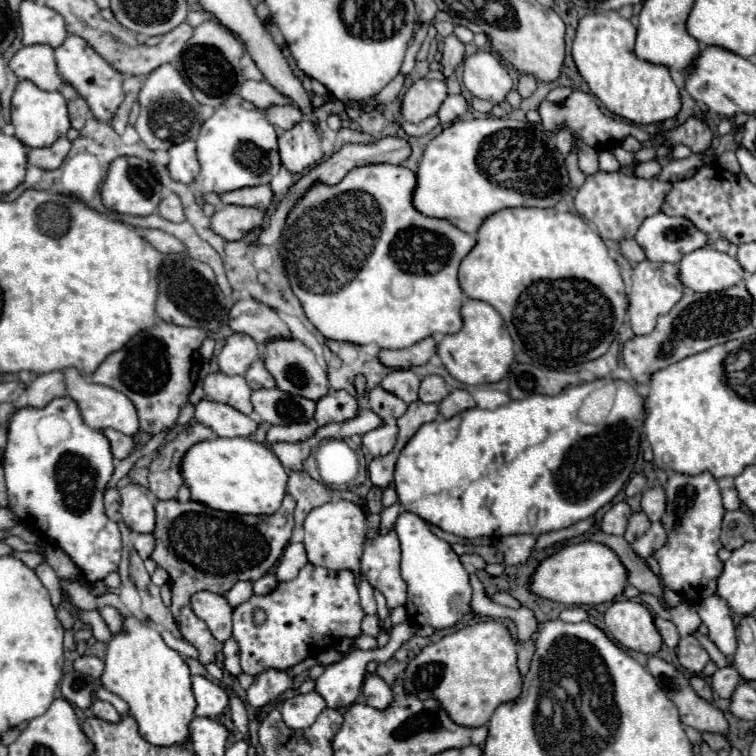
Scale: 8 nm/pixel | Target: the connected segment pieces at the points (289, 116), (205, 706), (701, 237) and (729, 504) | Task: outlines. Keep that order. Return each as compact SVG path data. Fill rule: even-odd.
M287 104L287 106L271 106L271 108L267 108L265 116L267 116L267 120L273 126L277 126L281 130L289 130L297 122L303 120L303 112L297 106L293 106L293 104Z
M193 676L193 692L195 692L195 700L197 700L197 710L195 710L197 716L215 718L229 704L227 692L205 676Z
M657 212L649 216L637 230L637 244L651 262L681 262L693 250L705 248L709 238L691 220Z
M727 488L721 492L725 496L725 510L739 510L741 508L741 502L737 498L737 492L735 488Z

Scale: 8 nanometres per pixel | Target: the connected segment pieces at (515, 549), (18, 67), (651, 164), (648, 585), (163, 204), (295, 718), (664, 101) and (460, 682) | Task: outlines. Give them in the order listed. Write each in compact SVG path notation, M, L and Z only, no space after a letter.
M519 534L519 536L505 536L497 540L497 548L505 554L503 564L505 566L517 566L527 562L533 546L535 546L535 536L529 534Z
M23 46L9 62L9 68L19 80L31 80L41 90L59 90L63 84L57 74L53 48L47 46Z
M657 160L637 164L637 168L635 168L635 174L643 176L643 178L655 178L659 172L661 172L661 164Z
M595 532L595 534L591 534L591 540L609 546L621 558L621 562L625 564L625 568L629 572L629 584L631 586L635 586L639 592L647 592L647 594L657 596L665 604L663 584L661 584L659 576L653 574L649 564L645 564L645 558L641 558L623 536L611 536L605 532Z
M167 194L167 196L159 202L157 212L159 212L161 218L165 218L165 220L169 220L169 222L183 222L183 220L185 220L181 200L179 200L179 196L175 196L175 194Z
M309 692L285 700L279 712L287 728L301 730L301 728L309 728L323 708L325 708L325 700L317 692Z
M619 12L587 14L579 20L577 26L577 36L573 42L573 60L583 80L589 84L591 92L613 114L639 126L675 118L681 110L681 100L669 70L665 66L639 60L633 52L633 44L635 26Z
M499 620L471 624L425 646L403 672L403 688L407 694L419 700L437 700L455 724L467 728L485 726L499 704L519 696L521 684L515 642Z

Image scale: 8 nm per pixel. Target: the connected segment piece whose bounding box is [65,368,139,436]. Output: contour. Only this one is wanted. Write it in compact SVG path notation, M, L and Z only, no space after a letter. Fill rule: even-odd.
M75 368L65 370L65 386L67 386L67 396L73 398L79 406L79 410L81 410L83 422L89 424L91 428L95 428L95 430L113 428L113 430L117 430L121 434L127 434L127 436L133 436L139 430L139 418L137 418L135 406L121 392L115 392L113 388L89 382Z

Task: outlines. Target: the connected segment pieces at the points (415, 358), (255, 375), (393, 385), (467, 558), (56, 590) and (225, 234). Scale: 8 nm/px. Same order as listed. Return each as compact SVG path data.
M425 338L409 348L403 350L381 350L379 360L391 368L411 368L411 366L421 366L427 364L429 358L437 352L437 342L435 338Z
M263 358L255 360L255 364L245 374L245 380L247 380L247 384L249 384L251 390L257 390L257 388L275 388L275 380L267 372L267 368L263 364Z
M393 370L381 380L381 386L399 396L403 402L411 404L417 400L417 390L419 390L419 376L413 370Z
M463 554L461 562L469 570L483 570L485 568L485 560L481 556L477 556L477 554Z
M39 564L37 568L35 568L35 574L37 574L37 578L41 580L41 584L49 590L49 596L51 596L51 602L53 602L53 606L55 606L55 610L59 608L59 602L61 602L61 592L63 592L63 588L61 588L61 584L59 584L59 578L57 578L57 574L55 574L55 570L49 566L49 564Z
M223 206L211 216L211 230L225 240L241 240L255 228L261 228L265 214L257 208Z

